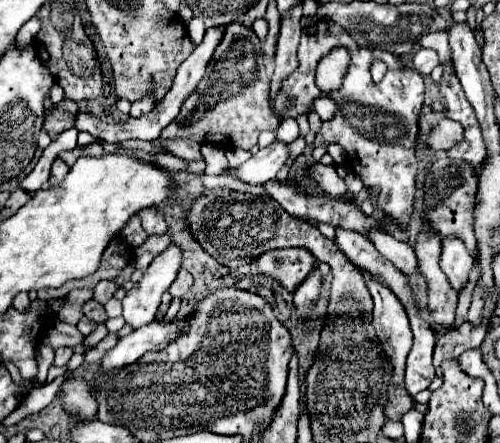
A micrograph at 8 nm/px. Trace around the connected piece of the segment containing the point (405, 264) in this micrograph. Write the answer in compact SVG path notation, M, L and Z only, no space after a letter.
M378 229L370 231L368 239L374 243L378 253L384 255L388 261L392 261L402 273L406 273L406 275L414 275L416 273L418 259L416 259L416 253L412 251L412 247L408 243L402 243L402 241L394 239L392 235L382 233Z

